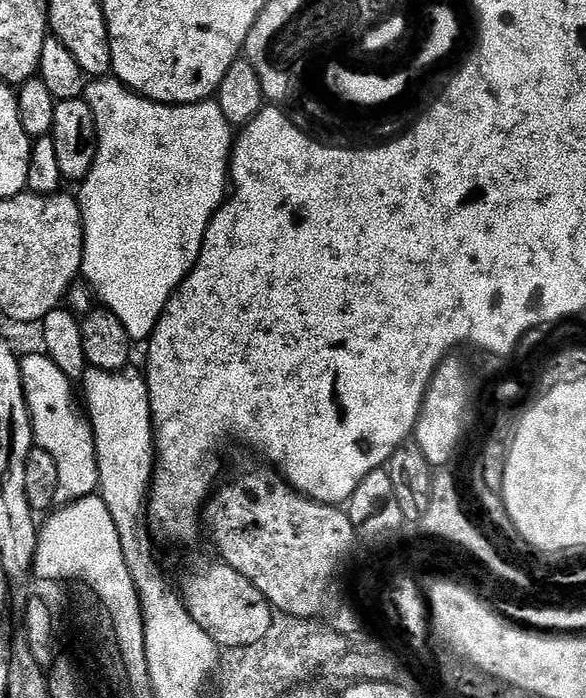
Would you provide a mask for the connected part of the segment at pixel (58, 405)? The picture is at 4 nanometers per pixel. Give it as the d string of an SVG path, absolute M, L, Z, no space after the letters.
M47 358L24 360L22 375L28 402L28 414L32 418L32 434L35 447L46 450L58 466L57 501L69 505L73 501L91 496L101 487L98 472L98 458L95 456L95 436L89 421L76 413L72 405L73 381L62 374Z

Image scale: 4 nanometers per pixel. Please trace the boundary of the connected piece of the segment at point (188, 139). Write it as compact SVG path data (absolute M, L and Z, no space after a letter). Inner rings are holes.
M96 78L91 83L90 102L87 103L86 112L91 123L92 120L96 123L96 152L94 148L94 155L91 157L86 179L79 185L79 187L81 186L80 196L78 195L80 223L84 225L84 260L80 263L80 270L83 279L88 279L89 286L104 299L101 300L103 307L109 308L118 318L118 322L122 322L122 326L126 326L126 334L130 339L134 342L140 342L140 340L144 342L151 337L152 331L156 329L156 324L164 313L165 306L176 293L176 289L188 279L189 272L196 267L198 263L196 247L207 236L212 215L219 210L226 199L226 184L224 192L223 182L216 180L216 171L219 170L223 160L225 163L226 149L233 143L234 132L228 129L230 121L225 109L221 108L219 103L159 104L156 100L148 100L144 96L136 95L131 88L124 87L115 78L107 82Z

